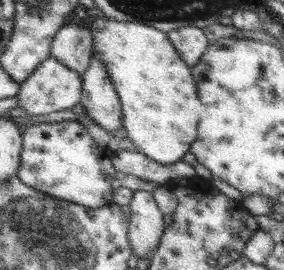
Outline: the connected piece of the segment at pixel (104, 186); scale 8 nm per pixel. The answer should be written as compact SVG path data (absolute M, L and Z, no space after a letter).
M77 120L28 125L22 132L22 166L18 176L28 187L73 204L98 209L113 199L113 151L95 142Z

